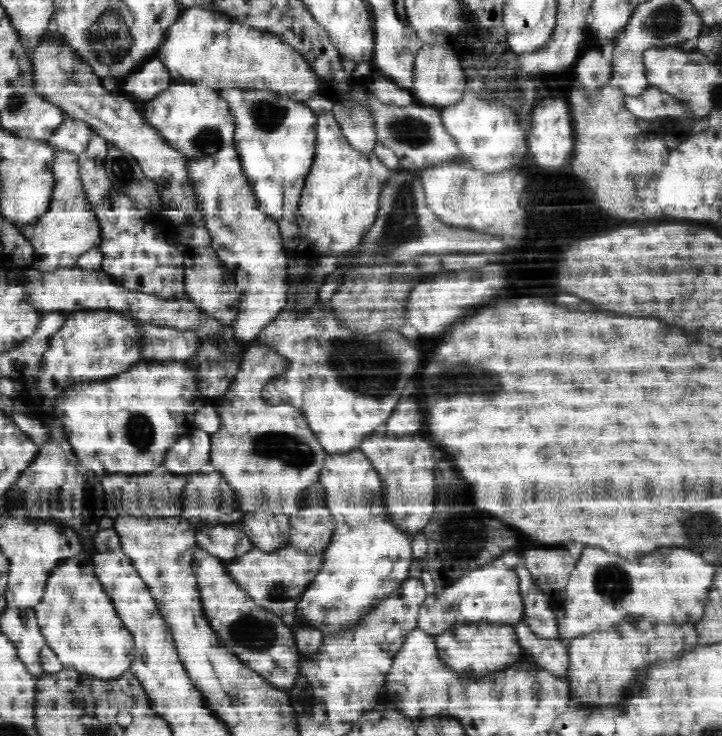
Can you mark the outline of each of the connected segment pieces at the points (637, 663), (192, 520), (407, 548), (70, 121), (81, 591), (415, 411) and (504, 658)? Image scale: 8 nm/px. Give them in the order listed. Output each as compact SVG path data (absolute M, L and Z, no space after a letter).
M634 618L612 628L594 628L590 632L578 632L567 640L569 645L567 679L574 700L584 704L602 706L616 704L622 700L624 690L632 682L634 674L640 672L648 662L661 658L676 658L683 651L697 645L697 630L692 622L650 622L648 618Z
M220 471L210 474L190 474L182 488L180 518L198 531L204 527L226 525L238 520L228 518L237 506L230 485Z
M350 450L346 454L330 454L324 458L319 483L326 493L326 505L332 512L336 528L330 543L325 548L322 570L310 583L310 588L302 595L297 604L294 624L316 629L326 637L335 637L357 627L363 620L389 596L396 592L405 580L410 578L413 560L411 543L413 538L401 532L386 517L382 502L382 485L372 468L370 459L360 451Z
M65 116L48 143L56 148L65 148L80 155L84 152L93 132L94 130L85 120Z
M82 556L69 558L66 564L54 570L46 583L45 596L34 608L45 643L60 658L64 666L72 666L92 677L108 680L131 670L135 658L133 634L118 618L114 603L106 596L104 587L95 578L92 564Z
M404 400L393 408L386 419L386 432L390 436L410 436L422 428L422 413L416 400Z
M479 621L478 623L456 623L435 638L438 654L456 672L486 674L488 670L502 668L521 657L515 624Z

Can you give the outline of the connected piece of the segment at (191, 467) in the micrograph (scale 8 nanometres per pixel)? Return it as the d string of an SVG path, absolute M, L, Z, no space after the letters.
M196 428L192 434L182 436L167 452L166 468L178 474L190 474L204 470L210 458L210 434Z

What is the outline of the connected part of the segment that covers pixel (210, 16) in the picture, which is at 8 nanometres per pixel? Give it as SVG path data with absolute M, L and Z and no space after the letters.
M202 7L181 11L166 32L157 56L174 78L190 80L206 88L267 89L300 101L313 97L319 90L310 65L278 36L262 34L256 28L248 28L240 21L234 22Z

